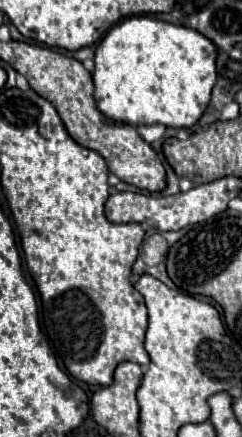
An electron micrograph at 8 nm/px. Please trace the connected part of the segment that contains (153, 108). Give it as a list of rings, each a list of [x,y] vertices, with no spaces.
[[[131,16],[115,24],[95,50],[93,98],[97,108],[115,122],[189,128],[209,104],[217,80],[215,58],[213,42],[197,30],[149,16]]]

